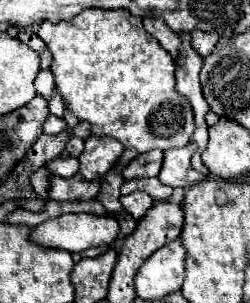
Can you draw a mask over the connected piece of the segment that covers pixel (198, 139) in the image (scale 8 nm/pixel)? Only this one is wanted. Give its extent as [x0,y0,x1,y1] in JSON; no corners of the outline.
[177,32,209,174]

